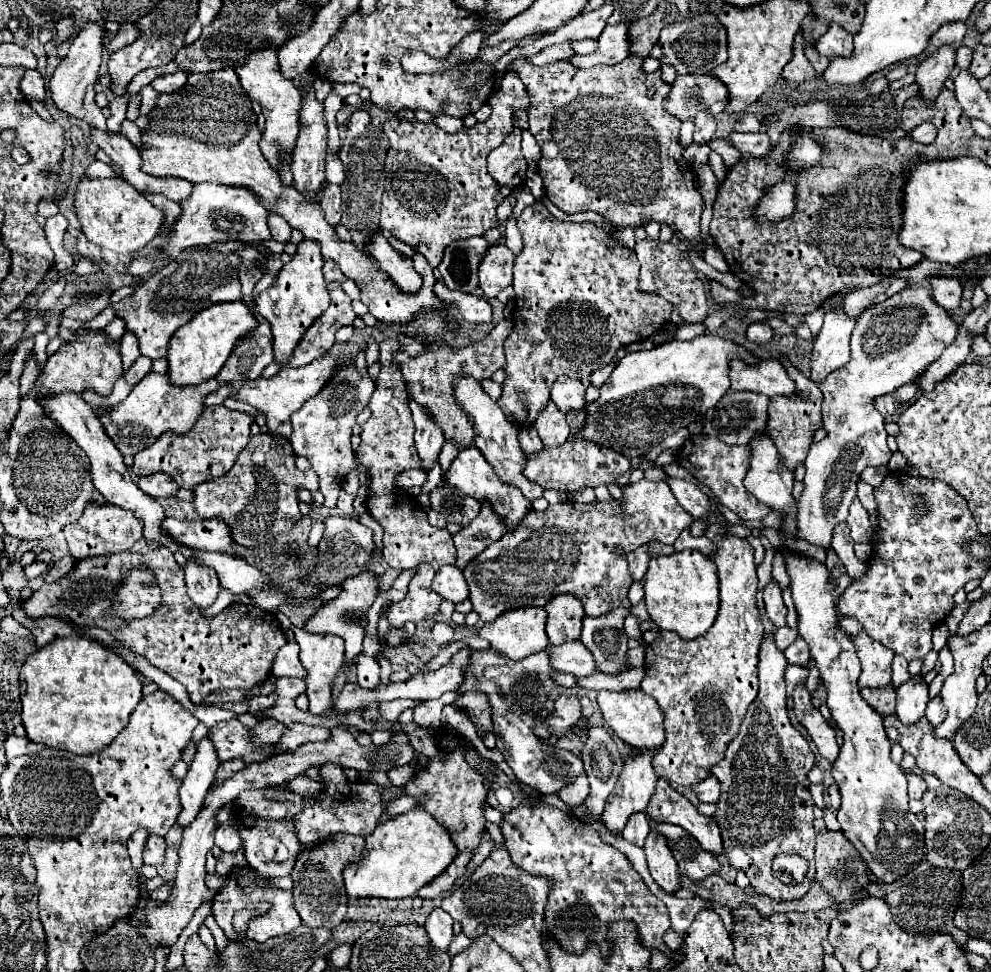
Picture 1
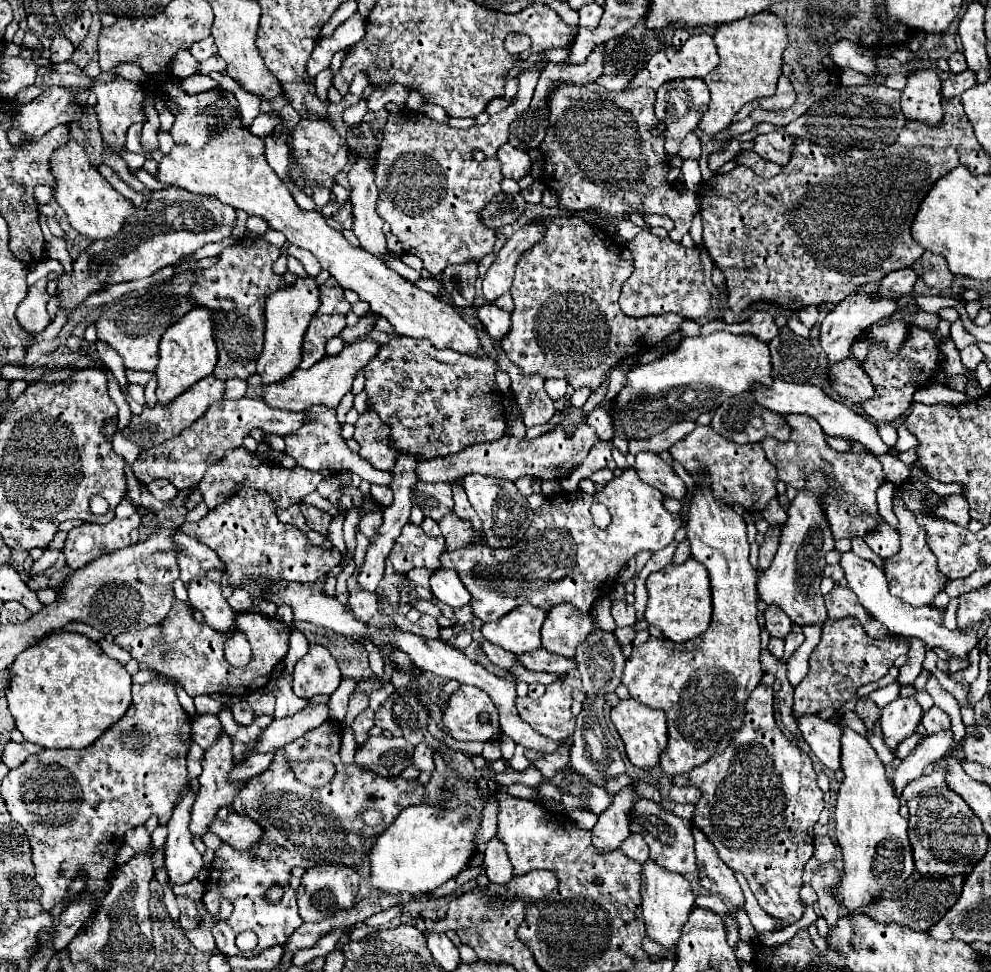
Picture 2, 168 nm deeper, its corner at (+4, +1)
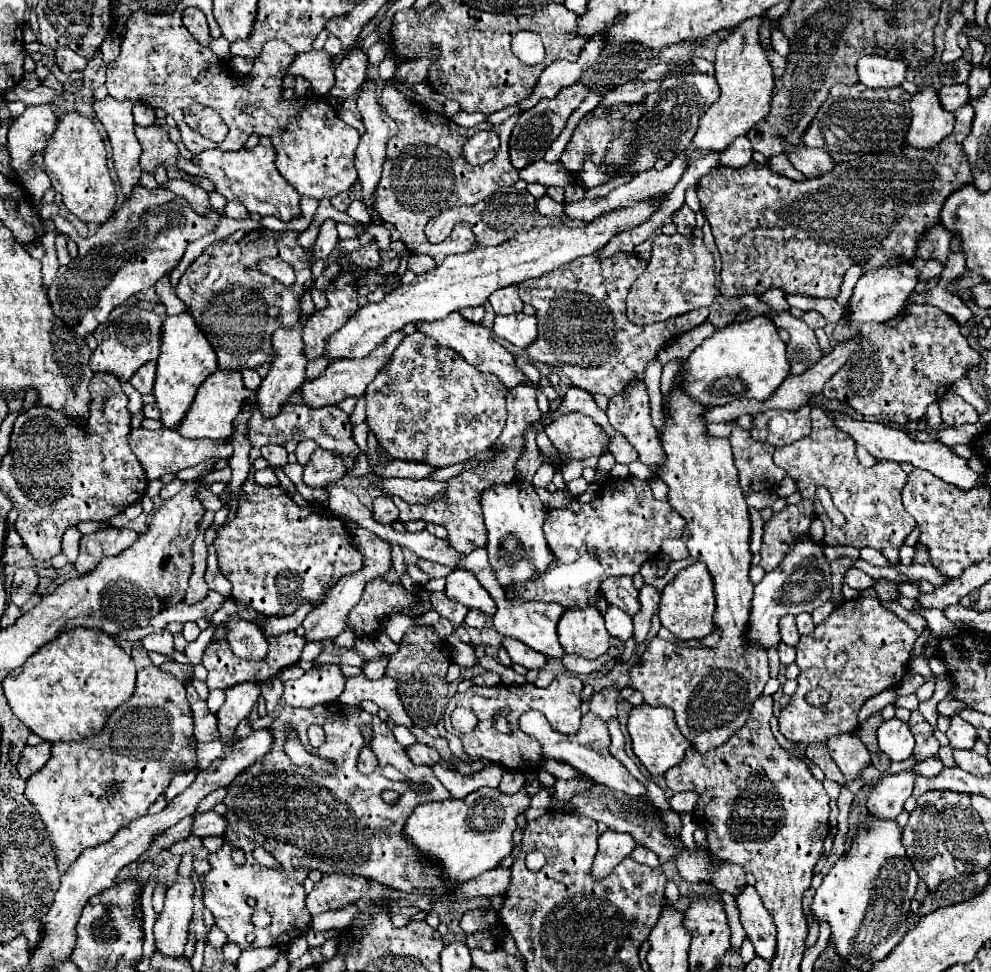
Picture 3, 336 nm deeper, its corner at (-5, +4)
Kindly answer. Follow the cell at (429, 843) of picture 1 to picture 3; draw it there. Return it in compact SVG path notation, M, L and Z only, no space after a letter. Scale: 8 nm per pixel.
M481 788L465 798L447 798L443 802L419 804L407 818L403 838L407 838L423 856L441 870L445 884L463 884L495 868L513 850L511 834L517 828L515 816L529 808L525 790L501 794L495 788Z

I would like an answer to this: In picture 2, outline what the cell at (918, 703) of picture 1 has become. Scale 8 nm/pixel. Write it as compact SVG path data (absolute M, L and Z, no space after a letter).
M898 697L896 701L892 701L890 705L886 705L882 709L882 717L880 717L882 739L894 755L896 755L896 747L906 737L916 733L920 719L922 719L922 709L914 697L910 697L910 699Z

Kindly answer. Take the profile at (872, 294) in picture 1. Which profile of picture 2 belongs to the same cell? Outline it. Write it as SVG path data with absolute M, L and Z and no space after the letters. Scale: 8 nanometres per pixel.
M906 267L906 269L898 269L894 273L888 273L882 281L880 281L880 287L882 289L888 289L888 291L896 291L896 293L910 293L914 289L918 281L918 275L912 267Z

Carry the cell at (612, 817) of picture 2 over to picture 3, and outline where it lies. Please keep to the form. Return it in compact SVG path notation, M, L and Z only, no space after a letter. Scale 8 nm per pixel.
M607 828L599 836L599 852L593 862L593 878L605 878L625 856L629 856L635 848L635 840L631 834L615 832Z

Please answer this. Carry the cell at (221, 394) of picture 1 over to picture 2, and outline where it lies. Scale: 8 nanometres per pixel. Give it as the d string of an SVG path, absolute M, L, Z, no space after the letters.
M230 379L230 381L226 381L224 399L242 399L242 395L246 395L246 391L248 391L248 383L246 381Z

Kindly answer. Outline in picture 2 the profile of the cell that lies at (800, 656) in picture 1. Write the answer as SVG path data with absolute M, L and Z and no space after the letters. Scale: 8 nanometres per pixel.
M792 625L788 637L786 637L786 651L784 651L784 659L792 657L792 653L804 643L804 633L802 633L802 627L800 625Z

